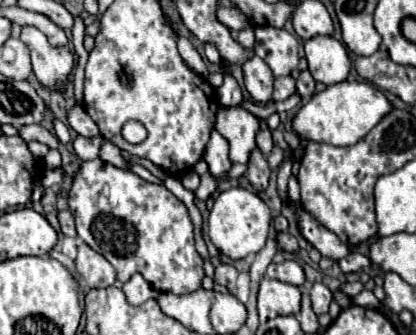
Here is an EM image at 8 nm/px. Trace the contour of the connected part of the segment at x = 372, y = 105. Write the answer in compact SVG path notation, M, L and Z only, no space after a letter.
M340 82L316 92L310 100L306 100L292 118L290 126L292 132L304 140L324 142L330 146L350 146L364 138L364 134L368 134L368 130L372 130L372 126L376 126L376 122L380 122L388 110L392 110L390 102L370 82Z

